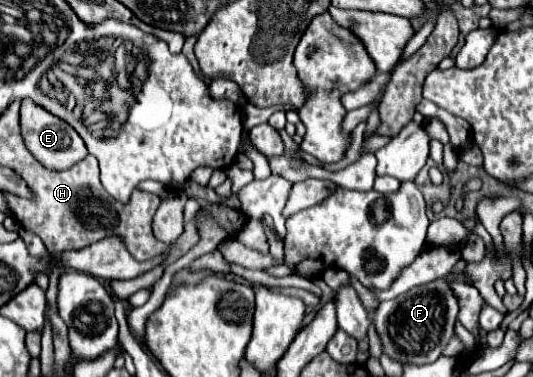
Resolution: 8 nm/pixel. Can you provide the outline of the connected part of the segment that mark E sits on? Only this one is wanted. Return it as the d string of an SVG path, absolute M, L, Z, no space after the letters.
M25 99L21 103L21 133L23 133L25 145L31 151L31 155L37 161L41 161L47 169L55 169L55 171L69 169L87 157L87 147L83 139L79 137L79 133L69 123L65 123L59 117L53 117L49 111L33 103L31 99Z

